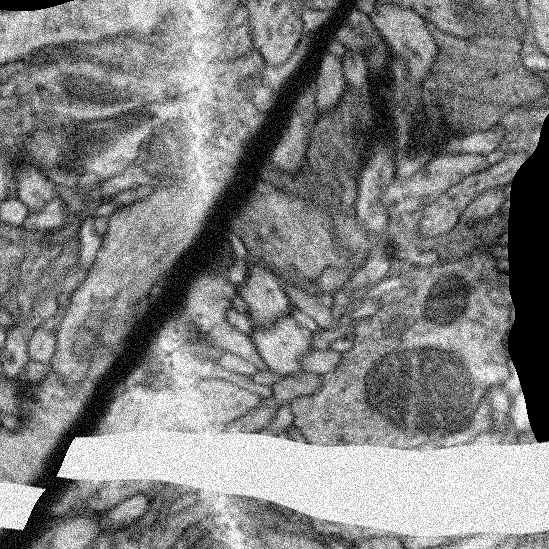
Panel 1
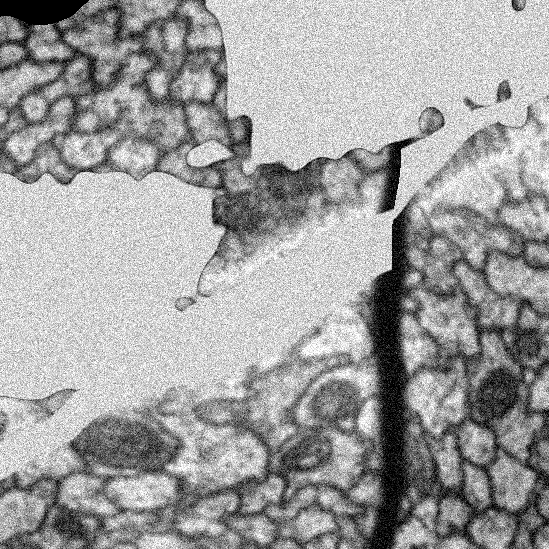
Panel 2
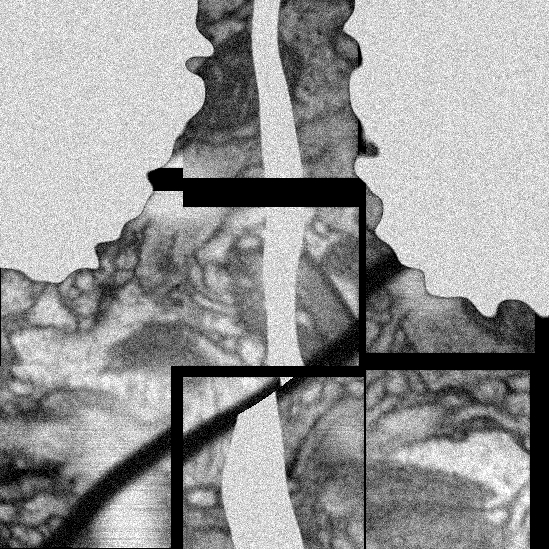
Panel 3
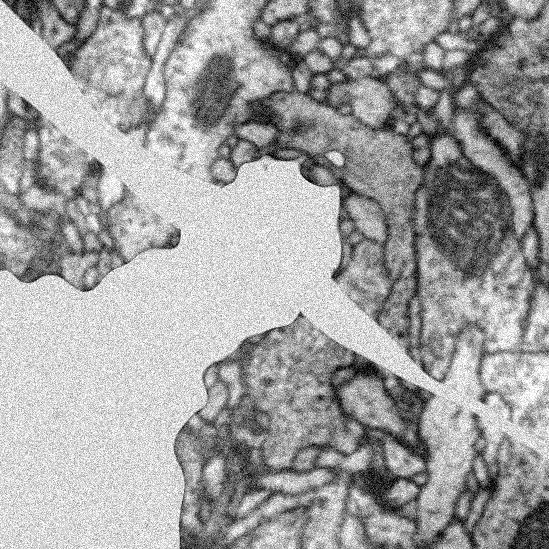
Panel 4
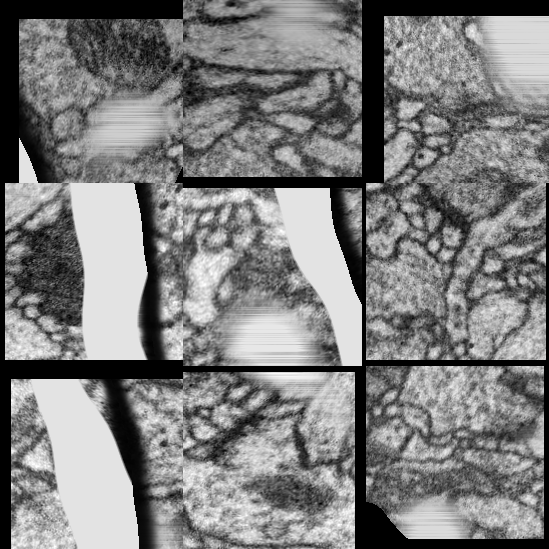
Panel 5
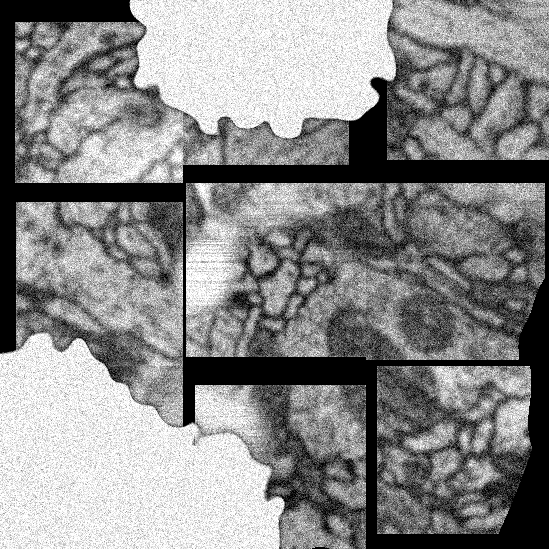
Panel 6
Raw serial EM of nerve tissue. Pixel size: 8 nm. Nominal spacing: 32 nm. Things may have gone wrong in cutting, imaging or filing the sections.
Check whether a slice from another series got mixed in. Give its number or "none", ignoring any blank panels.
2

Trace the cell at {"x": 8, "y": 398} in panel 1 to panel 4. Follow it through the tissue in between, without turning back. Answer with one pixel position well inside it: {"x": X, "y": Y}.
{"x": 282, "y": 32}

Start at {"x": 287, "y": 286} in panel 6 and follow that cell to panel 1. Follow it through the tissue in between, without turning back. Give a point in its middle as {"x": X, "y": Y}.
{"x": 278, "y": 348}

